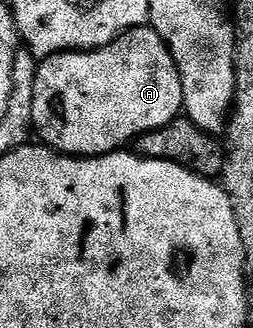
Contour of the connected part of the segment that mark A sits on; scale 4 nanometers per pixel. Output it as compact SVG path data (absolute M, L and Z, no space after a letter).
M151 26L134 28L124 31L116 39L110 41L105 47L92 50L65 50L58 55L49 55L37 66L36 80L34 81L34 113L32 114L32 125L37 136L41 135L43 142L54 151L62 155L75 155L77 157L91 157L93 155L111 155L119 151L125 145L131 144L142 133L158 129L170 121L174 121L183 112L184 98L182 97L182 81L178 69L174 65L174 57L170 49L162 41L157 31Z

